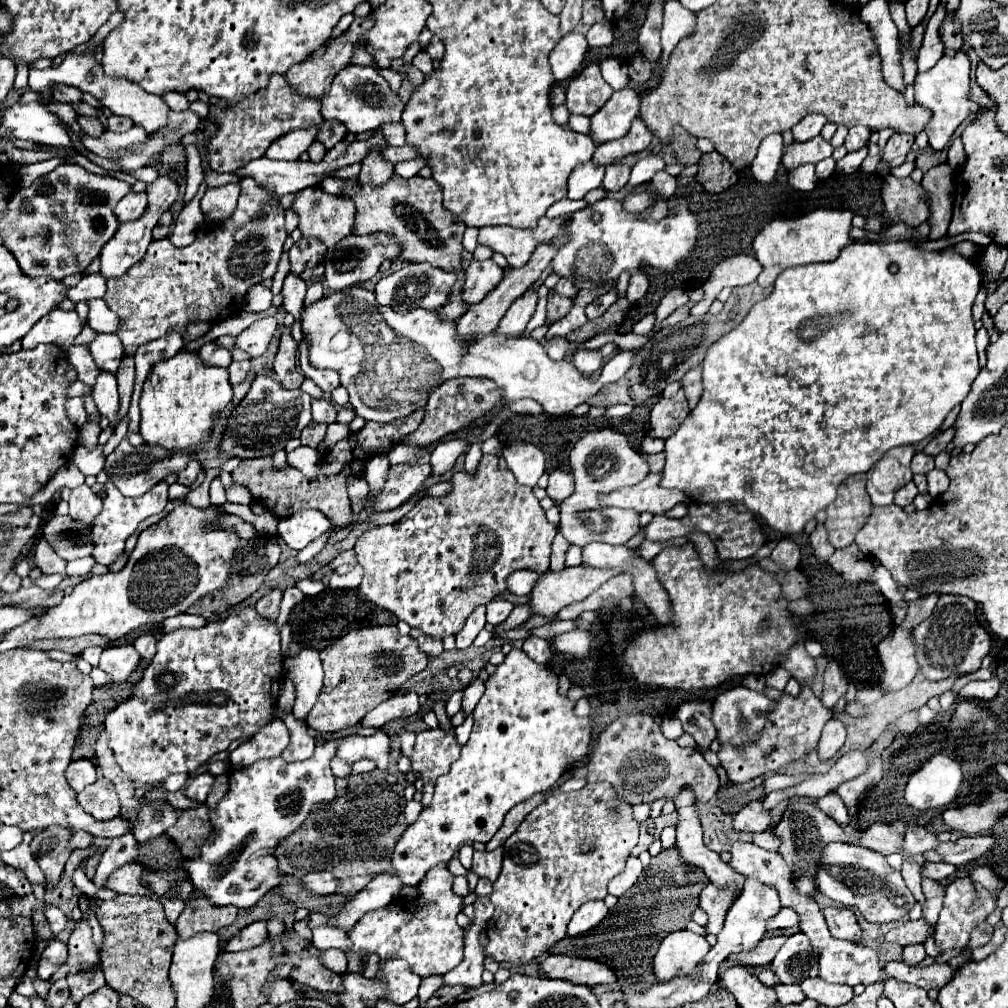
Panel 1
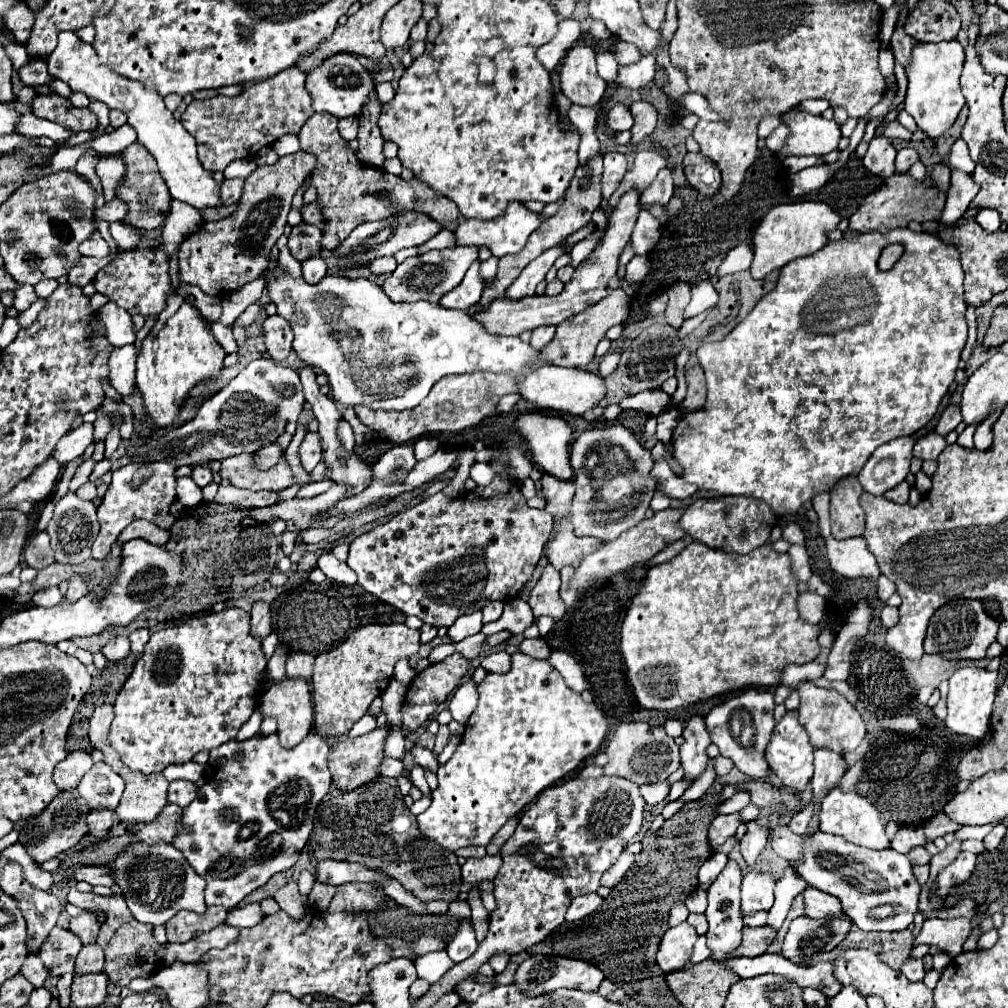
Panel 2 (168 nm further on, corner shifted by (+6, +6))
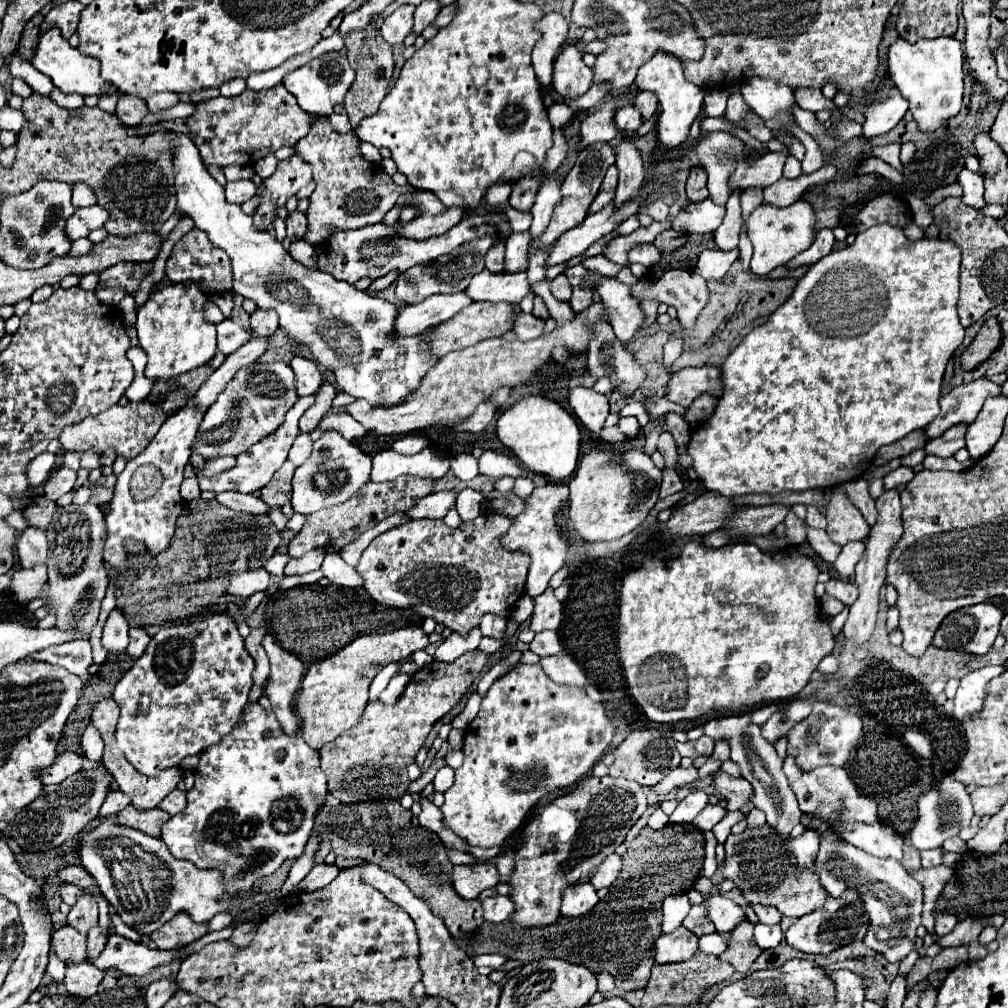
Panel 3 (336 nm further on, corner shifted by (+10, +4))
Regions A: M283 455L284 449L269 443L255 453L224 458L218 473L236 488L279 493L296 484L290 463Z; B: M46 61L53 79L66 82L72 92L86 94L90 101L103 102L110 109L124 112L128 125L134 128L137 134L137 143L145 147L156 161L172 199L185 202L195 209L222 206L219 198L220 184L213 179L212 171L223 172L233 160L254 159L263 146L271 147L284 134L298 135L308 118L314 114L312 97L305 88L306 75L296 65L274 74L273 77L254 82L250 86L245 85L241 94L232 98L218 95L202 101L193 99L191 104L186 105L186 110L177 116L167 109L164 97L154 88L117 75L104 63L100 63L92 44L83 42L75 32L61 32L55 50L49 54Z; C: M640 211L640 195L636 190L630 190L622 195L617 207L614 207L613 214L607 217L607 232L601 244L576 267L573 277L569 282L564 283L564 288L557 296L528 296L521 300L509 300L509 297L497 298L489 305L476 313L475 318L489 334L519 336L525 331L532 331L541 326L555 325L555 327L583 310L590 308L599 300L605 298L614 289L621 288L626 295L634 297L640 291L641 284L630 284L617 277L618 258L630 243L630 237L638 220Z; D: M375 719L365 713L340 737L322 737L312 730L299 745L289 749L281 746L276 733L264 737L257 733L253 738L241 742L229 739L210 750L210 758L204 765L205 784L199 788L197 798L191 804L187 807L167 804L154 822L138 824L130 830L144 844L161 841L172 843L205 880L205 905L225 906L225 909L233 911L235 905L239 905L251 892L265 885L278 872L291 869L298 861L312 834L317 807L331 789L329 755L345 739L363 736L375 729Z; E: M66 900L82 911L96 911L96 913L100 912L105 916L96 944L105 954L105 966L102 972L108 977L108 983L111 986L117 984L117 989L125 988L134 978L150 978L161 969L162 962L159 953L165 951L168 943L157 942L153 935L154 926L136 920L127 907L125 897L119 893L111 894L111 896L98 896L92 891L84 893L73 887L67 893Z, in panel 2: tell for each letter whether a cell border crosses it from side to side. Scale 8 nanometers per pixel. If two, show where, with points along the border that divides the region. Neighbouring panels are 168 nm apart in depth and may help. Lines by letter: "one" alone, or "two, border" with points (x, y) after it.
A: two, border (254, 453), (253, 463), (260, 469), (267, 469), (282, 458)
B: two, border (178, 115), (182, 127), (195, 142), (195, 149), (200, 163), (211, 171)
C: one
D: two, border (184, 807), (180, 815), (179, 827), (171, 840), (172, 842)
E: one

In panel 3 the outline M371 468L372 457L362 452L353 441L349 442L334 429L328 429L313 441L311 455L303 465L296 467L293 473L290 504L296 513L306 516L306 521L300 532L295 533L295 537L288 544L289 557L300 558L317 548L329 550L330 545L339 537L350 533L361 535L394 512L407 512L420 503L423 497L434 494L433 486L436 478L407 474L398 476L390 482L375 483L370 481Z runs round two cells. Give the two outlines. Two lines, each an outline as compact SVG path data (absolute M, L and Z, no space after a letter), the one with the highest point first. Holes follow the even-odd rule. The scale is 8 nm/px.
M327 430L313 441L312 452L305 463L296 467L292 478L290 504L296 513L308 516L321 509L338 506L351 499L370 481L372 457L362 452L336 430Z
M410 474L398 476L390 482L375 483L369 481L347 502L321 509L321 511L306 516L305 525L300 532L295 533L295 537L288 544L289 557L292 559L300 558L317 548L329 550L330 545L339 537L350 533L361 535L394 512L407 512L407 510L420 503L423 497L434 494L433 486L435 482L436 478L433 477Z

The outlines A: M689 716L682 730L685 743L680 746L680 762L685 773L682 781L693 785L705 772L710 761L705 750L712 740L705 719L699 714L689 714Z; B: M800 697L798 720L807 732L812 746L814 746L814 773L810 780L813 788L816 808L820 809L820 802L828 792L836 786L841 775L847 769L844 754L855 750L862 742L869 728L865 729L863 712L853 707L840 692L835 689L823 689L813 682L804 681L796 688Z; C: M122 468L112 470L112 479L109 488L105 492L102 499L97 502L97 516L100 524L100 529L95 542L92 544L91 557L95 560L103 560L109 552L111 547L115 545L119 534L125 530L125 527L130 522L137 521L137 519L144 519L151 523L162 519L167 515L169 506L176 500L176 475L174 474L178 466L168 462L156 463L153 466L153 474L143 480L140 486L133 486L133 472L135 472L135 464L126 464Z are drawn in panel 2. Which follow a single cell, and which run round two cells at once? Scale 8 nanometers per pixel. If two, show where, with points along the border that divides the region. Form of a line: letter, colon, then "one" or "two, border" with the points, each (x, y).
A: one
B: two, border (814, 749), (828, 748), (842, 755)
C: one

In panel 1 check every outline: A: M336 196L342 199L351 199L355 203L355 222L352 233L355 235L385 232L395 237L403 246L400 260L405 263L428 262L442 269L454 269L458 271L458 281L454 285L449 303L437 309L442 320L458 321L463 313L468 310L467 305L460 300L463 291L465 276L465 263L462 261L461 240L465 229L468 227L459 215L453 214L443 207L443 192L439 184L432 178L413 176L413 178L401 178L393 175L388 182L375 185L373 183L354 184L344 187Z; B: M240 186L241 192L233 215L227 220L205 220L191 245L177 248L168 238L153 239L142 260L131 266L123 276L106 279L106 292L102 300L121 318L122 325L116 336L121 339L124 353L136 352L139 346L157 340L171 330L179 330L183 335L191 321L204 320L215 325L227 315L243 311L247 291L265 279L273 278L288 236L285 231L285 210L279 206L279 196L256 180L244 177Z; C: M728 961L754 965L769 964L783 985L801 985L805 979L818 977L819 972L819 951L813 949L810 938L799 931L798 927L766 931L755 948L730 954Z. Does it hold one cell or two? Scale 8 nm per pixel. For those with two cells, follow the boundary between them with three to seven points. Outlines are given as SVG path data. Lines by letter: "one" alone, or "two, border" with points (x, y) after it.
A: one
B: one
C: two, border (799, 931), (796, 931), (784, 941), (770, 964)

